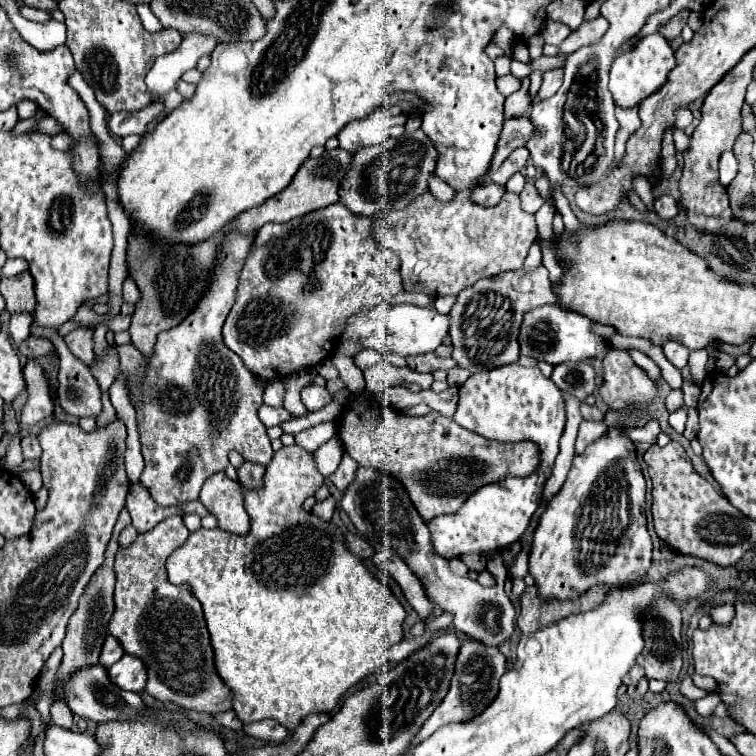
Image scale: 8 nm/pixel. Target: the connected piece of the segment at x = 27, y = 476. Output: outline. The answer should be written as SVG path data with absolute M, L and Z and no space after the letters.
M28 470L22 474L22 482L32 490L32 492L38 492L42 488L42 474L40 470Z

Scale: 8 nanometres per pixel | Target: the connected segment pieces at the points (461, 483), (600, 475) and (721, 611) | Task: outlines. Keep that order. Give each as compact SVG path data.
M350 396L340 418L338 438L344 452L362 468L376 468L394 474L410 494L420 516L428 522L440 514L456 512L472 492L508 476L530 476L540 464L540 448L534 442L496 442L468 432L442 414L408 416L384 408L376 398Z
M610 428L602 438L592 442L584 454L574 458L568 478L560 492L550 500L546 512L540 516L534 532L534 542L528 560L528 572L534 576L542 600L576 598L592 586L624 586L644 580L652 566L652 538L646 528L646 480L636 460L632 440Z
M732 604L716 606L716 608L712 608L710 618L712 618L716 624L730 624L732 618L734 618L734 606L732 606Z

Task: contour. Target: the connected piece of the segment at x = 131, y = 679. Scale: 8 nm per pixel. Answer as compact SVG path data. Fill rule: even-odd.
M124 654L114 666L110 666L108 674L114 684L118 684L122 690L132 690L132 692L144 690L144 684L148 680L144 662L138 656L128 656L128 654Z

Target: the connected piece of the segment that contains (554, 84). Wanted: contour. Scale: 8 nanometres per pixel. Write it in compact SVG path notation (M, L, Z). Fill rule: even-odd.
M562 68L544 72L544 80L542 80L542 86L538 90L538 98L544 100L544 98L554 96L560 90L560 86L562 86L562 78L564 78L564 70Z

